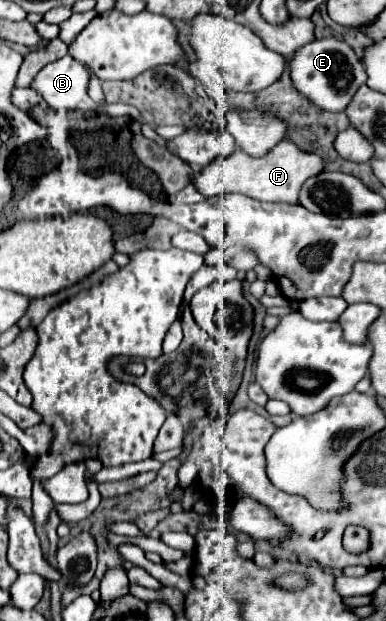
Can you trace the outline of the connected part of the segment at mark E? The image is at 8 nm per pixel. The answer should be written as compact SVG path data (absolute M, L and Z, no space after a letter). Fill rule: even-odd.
M333 37L315 39L305 45L305 49L297 51L289 61L289 73L293 87L303 97L307 97L315 107L331 113L343 113L353 101L357 89L367 81L367 73L359 55L345 41L337 41Z

